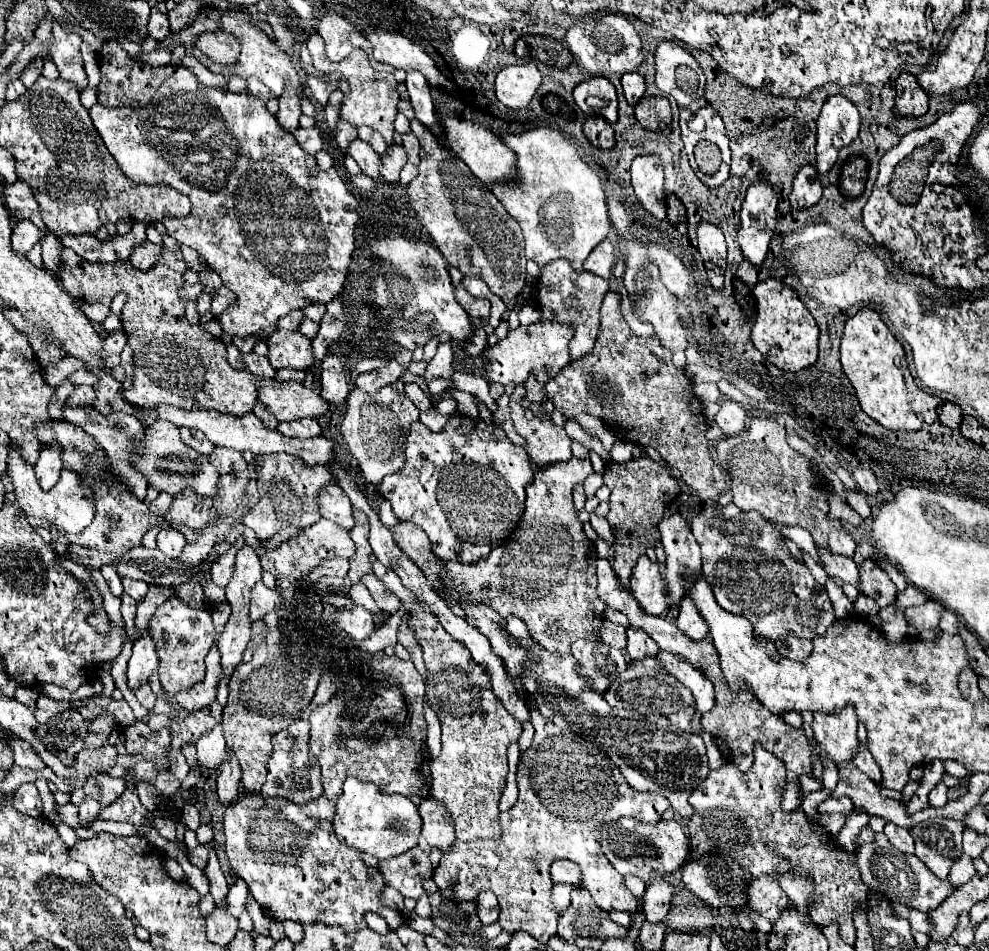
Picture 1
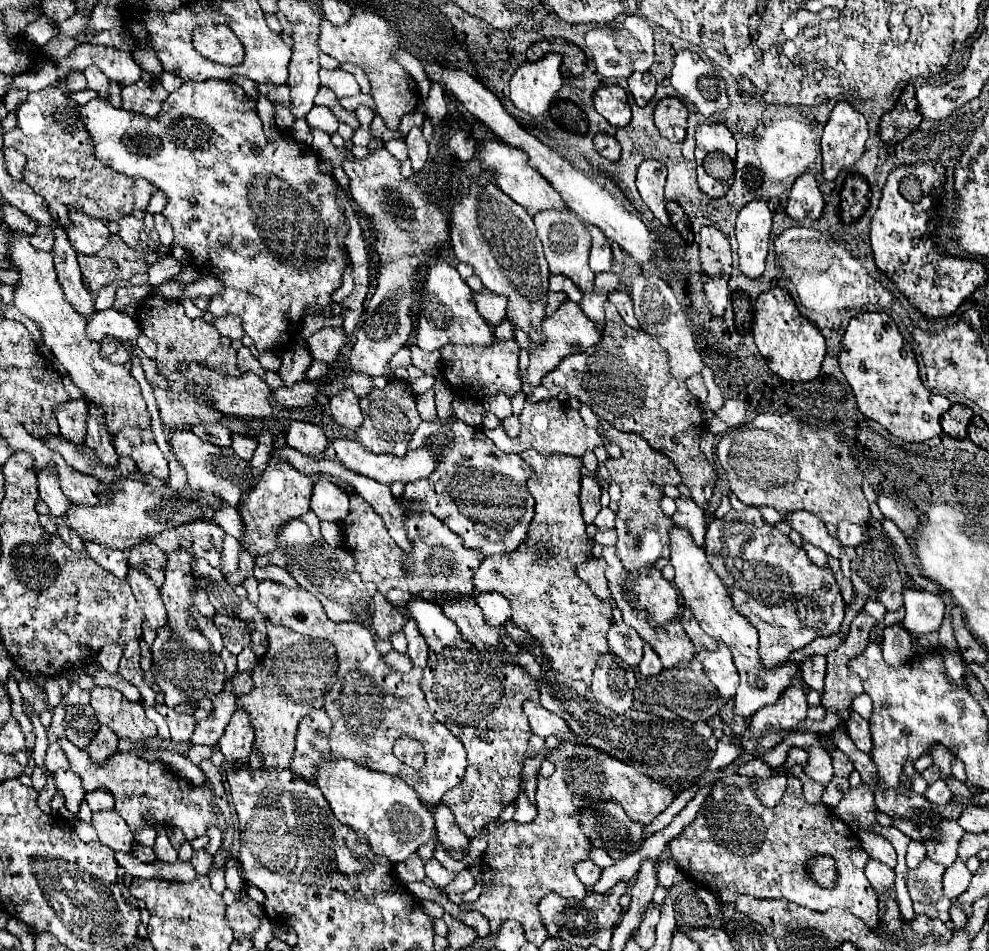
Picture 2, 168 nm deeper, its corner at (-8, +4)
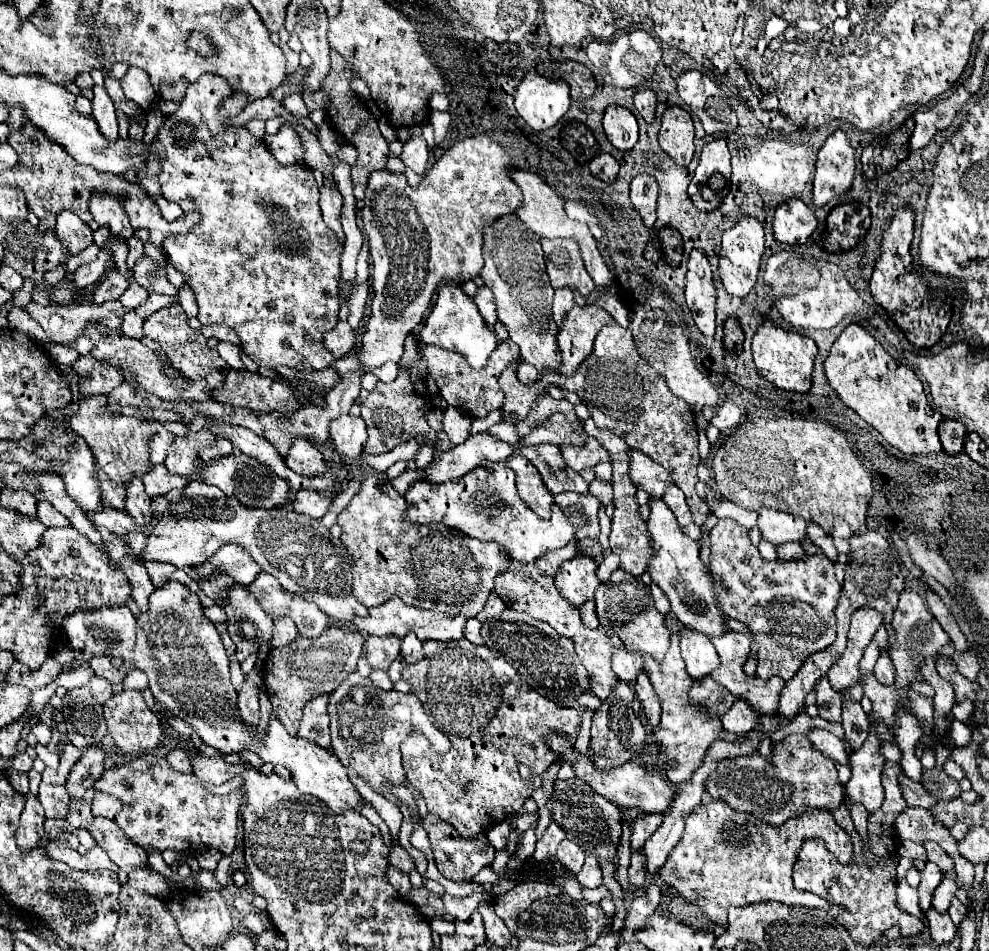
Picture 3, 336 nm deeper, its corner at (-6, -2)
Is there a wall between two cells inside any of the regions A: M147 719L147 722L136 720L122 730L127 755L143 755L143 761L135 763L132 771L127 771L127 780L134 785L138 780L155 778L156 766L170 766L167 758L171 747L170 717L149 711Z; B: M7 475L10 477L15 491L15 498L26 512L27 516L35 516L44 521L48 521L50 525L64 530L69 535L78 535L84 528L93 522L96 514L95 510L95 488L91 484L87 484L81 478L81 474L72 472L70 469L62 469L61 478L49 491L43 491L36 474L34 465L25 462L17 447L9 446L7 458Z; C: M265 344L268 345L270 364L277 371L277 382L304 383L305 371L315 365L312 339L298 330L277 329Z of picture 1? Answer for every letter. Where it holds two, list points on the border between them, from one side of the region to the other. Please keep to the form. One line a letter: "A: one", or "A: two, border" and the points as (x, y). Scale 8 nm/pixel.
A: one
B: one
C: two, border (277, 371), (281, 367), (294, 367), (304, 371)

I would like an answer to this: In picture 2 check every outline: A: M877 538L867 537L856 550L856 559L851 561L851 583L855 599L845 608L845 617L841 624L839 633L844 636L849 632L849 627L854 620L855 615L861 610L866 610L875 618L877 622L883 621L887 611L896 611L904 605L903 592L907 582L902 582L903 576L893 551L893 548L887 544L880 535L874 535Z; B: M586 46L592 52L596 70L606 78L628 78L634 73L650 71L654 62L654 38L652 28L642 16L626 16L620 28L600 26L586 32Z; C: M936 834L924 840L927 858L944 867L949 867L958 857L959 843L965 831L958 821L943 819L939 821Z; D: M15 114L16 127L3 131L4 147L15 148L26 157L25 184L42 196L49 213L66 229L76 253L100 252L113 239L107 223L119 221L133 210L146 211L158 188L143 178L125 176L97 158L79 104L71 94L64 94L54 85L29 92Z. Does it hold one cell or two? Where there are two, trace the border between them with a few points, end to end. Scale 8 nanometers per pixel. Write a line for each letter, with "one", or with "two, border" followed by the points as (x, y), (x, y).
A: two, border (863, 609), (864, 604), (870, 598), (877, 599), (887, 610)
B: one
C: one
D: two, border (106, 223), (75, 210), (70, 215), (70, 225), (65, 228)

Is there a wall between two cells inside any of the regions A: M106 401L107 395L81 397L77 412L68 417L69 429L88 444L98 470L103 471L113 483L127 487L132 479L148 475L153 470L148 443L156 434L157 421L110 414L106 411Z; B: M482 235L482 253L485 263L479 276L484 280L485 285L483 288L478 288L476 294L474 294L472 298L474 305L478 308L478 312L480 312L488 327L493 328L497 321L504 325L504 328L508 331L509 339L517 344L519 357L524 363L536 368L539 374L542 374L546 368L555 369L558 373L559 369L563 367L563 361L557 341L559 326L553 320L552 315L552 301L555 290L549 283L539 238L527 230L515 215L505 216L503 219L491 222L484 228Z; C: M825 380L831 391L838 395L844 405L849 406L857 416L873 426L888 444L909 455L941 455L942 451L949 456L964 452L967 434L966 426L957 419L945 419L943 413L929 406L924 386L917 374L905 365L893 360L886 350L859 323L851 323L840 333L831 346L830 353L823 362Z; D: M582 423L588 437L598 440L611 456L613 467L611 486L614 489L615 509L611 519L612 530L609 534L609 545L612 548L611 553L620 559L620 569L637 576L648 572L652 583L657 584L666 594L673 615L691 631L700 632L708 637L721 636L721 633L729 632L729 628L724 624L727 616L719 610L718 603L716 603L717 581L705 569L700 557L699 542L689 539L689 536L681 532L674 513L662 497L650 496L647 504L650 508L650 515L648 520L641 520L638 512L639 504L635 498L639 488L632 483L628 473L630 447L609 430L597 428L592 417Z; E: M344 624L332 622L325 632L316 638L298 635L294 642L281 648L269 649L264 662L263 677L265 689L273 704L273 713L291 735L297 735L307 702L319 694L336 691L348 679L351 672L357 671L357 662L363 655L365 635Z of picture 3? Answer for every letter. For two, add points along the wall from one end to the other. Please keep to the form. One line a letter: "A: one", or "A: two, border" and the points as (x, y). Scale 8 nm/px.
A: one
B: two, border (485, 284), (494, 297), (498, 320)
C: two, border (944, 418), (937, 425), (939, 442), (943, 450)
D: two, border (645, 521), (644, 526), (649, 541), (647, 571)
E: one

